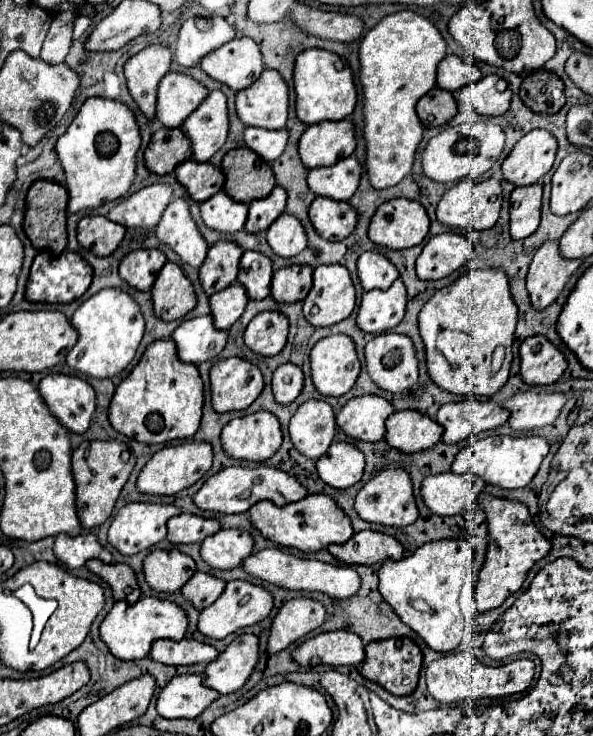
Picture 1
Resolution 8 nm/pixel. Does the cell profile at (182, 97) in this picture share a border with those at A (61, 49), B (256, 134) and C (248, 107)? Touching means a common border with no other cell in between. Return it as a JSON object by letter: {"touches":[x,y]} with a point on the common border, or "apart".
{"A":"apart","B":"apart","C":"apart"}

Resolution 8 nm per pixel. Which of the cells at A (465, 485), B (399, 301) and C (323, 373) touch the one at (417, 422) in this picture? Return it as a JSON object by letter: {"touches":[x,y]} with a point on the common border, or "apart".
{"A":"apart","B":"apart","C":"apart"}

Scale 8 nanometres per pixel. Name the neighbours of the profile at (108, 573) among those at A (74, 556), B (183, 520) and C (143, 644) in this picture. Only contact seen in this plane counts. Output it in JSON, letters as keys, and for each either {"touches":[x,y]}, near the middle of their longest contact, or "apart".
{"A":{"touches":[99,560]},"B":"apart","C":{"touches":[128,600]}}

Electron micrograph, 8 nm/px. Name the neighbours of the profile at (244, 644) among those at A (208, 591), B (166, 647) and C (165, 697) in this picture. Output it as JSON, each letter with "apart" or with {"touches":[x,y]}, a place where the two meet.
{"A":"apart","B":{"touches":[213,659]},"C":{"touches":[209,685]}}

